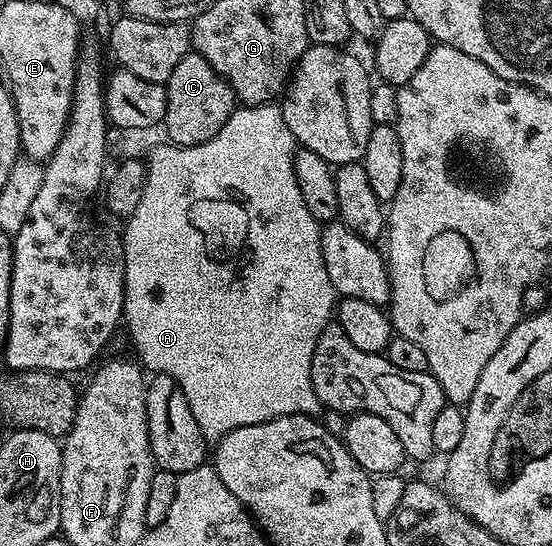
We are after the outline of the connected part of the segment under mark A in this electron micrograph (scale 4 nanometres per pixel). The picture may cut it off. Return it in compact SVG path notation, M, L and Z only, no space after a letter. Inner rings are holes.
M276 103L254 104L252 106L238 107L232 114L231 118L227 118L227 122L223 122L223 130L219 130L219 134L215 134L215 138L211 138L202 144L195 146L181 147L180 144L172 142L164 142L153 153L150 154L149 160L145 164L145 189L141 195L139 206L135 206L132 216L124 221L125 232L120 233L123 254L125 255L125 305L123 315L123 328L129 331L129 340L133 343L136 359L139 361L142 369L148 370L153 374L170 376L175 378L175 382L179 386L179 390L183 390L183 398L187 398L187 406L191 406L191 414L195 417L195 422L199 422L199 430L203 430L206 441L216 442L224 438L228 432L235 430L239 426L251 426L252 424L262 424L268 420L274 420L280 416L311 416L320 417L323 412L323 405L319 402L319 398L315 394L315 386L311 382L311 358L315 354L315 342L319 342L319 334L323 334L323 330L330 324L331 317L335 312L335 293L331 284L331 279L327 276L327 269L324 266L323 250L320 249L321 229L322 225L311 214L311 210L307 210L307 202L303 202L303 194L299 194L299 182L295 178L295 166L293 165L293 157L295 155L295 141L291 130L287 130L287 122L283 122L283 114L280 107Z

